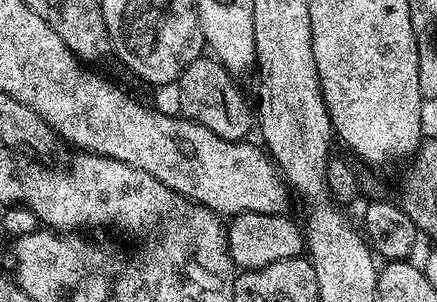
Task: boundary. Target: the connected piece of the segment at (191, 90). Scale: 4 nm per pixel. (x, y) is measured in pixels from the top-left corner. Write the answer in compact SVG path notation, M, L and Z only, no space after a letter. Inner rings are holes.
M201 58L190 62L182 70L176 88L176 100L180 103L179 111L183 113L187 119L198 122L202 126L206 126L206 130L214 130L214 134L218 134L227 140L243 140L249 134L248 131L253 131L254 128L254 112L248 109L248 104L244 101L240 94L239 88L234 84L234 78L231 73L223 68L214 58Z

